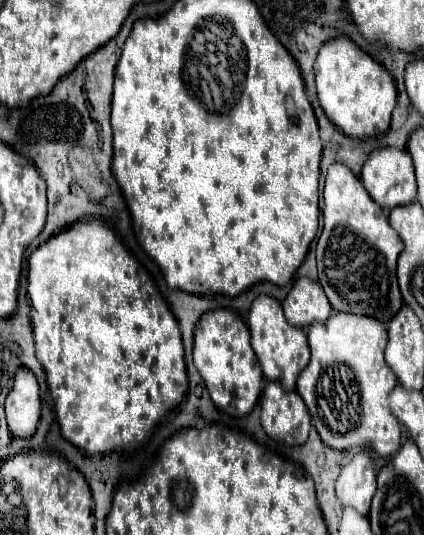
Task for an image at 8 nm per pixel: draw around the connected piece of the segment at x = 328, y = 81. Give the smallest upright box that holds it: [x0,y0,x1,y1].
[315,37,397,141]

